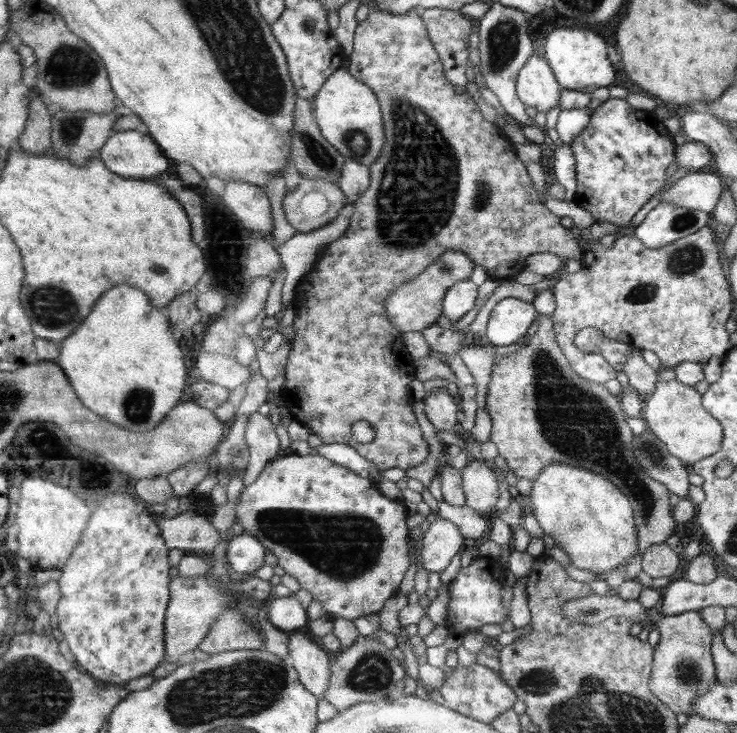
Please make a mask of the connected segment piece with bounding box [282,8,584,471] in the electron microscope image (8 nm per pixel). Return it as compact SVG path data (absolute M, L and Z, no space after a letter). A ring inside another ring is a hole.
M377 8L370 10L368 17L358 23L356 27L353 36L353 51L346 59L348 60L347 68L349 71L359 81L366 83L366 86L369 86L377 96L383 116L385 144L378 159L369 166L370 185L354 205L354 213L350 218L348 230L340 238L333 240L330 245L325 246L324 250L320 252L313 270L297 286L293 300L293 306L296 310L293 320L295 338L290 341L291 351L287 358L287 364L282 366L286 377L283 392L292 408L291 415L293 419L305 424L311 434L318 434L324 444L334 442L347 444L357 450L360 456L373 462L376 468L381 471L388 470L388 468L401 468L405 471L407 468L422 464L429 454L429 448L428 443L422 437L420 425L418 425L414 414L414 400L410 390L410 382L415 379L415 368L410 355L403 348L403 333L387 317L385 302L388 296L393 294L397 288L403 286L405 282L422 275L422 272L434 261L438 261L440 255L447 250L463 252L472 260L474 265L482 265L490 278L496 278L499 281L516 278L524 270L526 259L531 254L552 253L566 260L575 258L582 263L581 258L584 250L580 249L570 229L561 225L563 219L552 214L540 202L538 190L534 187L534 182L528 175L525 164L516 156L512 142L494 124L484 119L476 101L468 93L458 94L454 90L454 85L446 78L439 54L428 38L422 17L418 15L415 9L410 9L404 14L394 14L388 10L380 11ZM359 420L369 422L375 429L374 440L368 444L362 444L352 436L350 425Z

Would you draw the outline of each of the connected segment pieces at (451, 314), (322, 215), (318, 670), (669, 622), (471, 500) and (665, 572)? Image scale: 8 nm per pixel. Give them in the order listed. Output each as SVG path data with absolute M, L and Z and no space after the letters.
M470 279L451 286L443 298L443 315L452 322L462 318L475 308L480 292L480 287Z
M303 175L301 177L302 181L294 191L289 191L288 189L284 193L282 208L284 209L286 220L297 232L310 232L328 224L348 201L338 188L338 185L319 178L306 178Z
M288 634L289 662L296 670L300 683L318 700L325 698L330 681L329 660L326 651L304 634Z
M694 610L663 616L652 627L660 633L660 642L653 653L649 689L672 712L690 715L698 696L712 689L717 680L710 652L712 630L702 621L699 612Z
M469 459L461 475L466 505L490 518L499 497L496 471L486 462Z
M658 543L644 551L641 567L648 576L662 578L674 574L678 564L680 564L678 553L666 543Z

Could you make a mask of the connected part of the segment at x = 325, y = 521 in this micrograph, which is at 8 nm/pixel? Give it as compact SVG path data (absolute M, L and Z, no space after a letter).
M288 451L285 455L269 460L258 478L250 486L241 490L239 501L235 504L235 516L237 522L243 526L244 532L257 538L260 544L270 550L278 558L279 565L285 570L285 573L296 578L300 588L310 592L313 601L320 603L324 611L334 618L343 618L354 622L360 617L378 614L388 598L399 592L398 586L400 586L404 574L410 568L408 544L411 539L408 536L409 529L406 525L406 518L409 516L406 506L402 500L388 499L382 495L378 490L377 484L378 482L375 482L375 480L364 478L345 466L338 466L330 462L330 460L318 455L315 451L304 456Z

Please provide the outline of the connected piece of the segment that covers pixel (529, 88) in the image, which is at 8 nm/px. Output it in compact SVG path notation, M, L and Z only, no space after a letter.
M533 54L526 64L519 70L516 81L516 92L518 98L527 106L533 106L537 112L550 112L552 108L559 105L561 97L561 86L556 80L554 71L550 68L546 59Z

